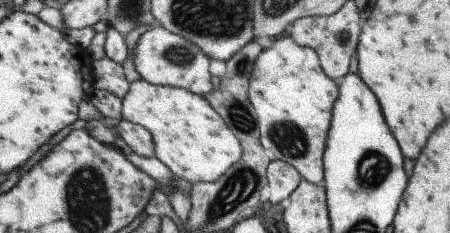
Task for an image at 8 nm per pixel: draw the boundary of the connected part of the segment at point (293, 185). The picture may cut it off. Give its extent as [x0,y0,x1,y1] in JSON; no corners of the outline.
[266,160,302,203]

